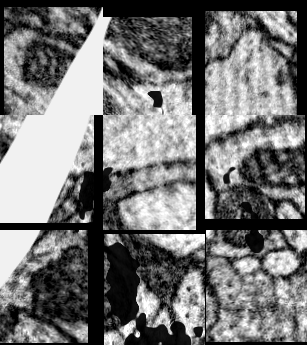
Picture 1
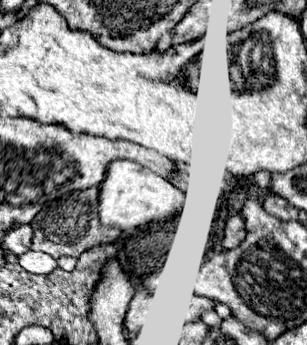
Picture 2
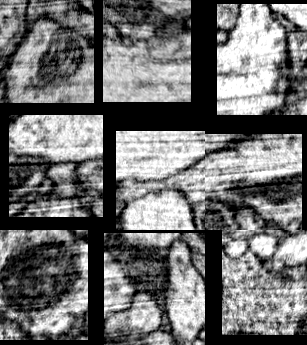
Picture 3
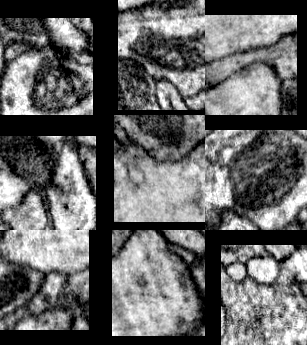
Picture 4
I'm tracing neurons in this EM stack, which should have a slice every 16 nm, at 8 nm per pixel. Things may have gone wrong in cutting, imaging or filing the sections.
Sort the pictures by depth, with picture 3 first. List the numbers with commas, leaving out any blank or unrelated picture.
3, 4, 1, 2

